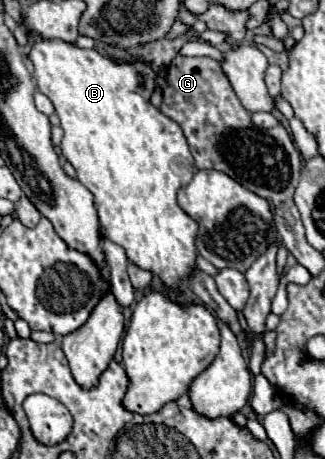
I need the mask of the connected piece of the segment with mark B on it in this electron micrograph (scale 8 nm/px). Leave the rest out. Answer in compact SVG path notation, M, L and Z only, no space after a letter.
M63 40L35 42L29 58L35 68L37 88L53 102L61 120L65 132L63 156L75 166L77 180L93 192L107 238L125 248L129 262L157 274L167 288L177 290L197 270L197 222L177 204L177 192L191 182L195 164L179 124L149 102L157 74L149 64L117 64L95 50L83 50Z

